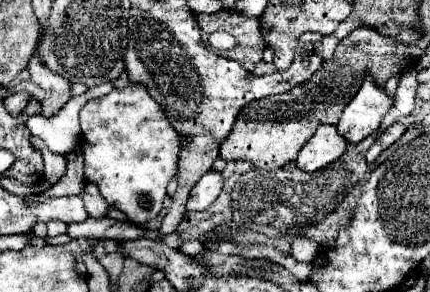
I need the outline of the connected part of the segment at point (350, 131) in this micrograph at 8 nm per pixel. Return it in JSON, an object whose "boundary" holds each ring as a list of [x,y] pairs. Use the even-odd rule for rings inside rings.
{"boundary":[[[367,75],[359,93],[345,105],[341,119],[337,123],[337,131],[347,143],[359,143],[369,133],[379,129],[381,119],[391,109],[393,99],[383,93],[381,87],[375,85],[373,77]]]}

